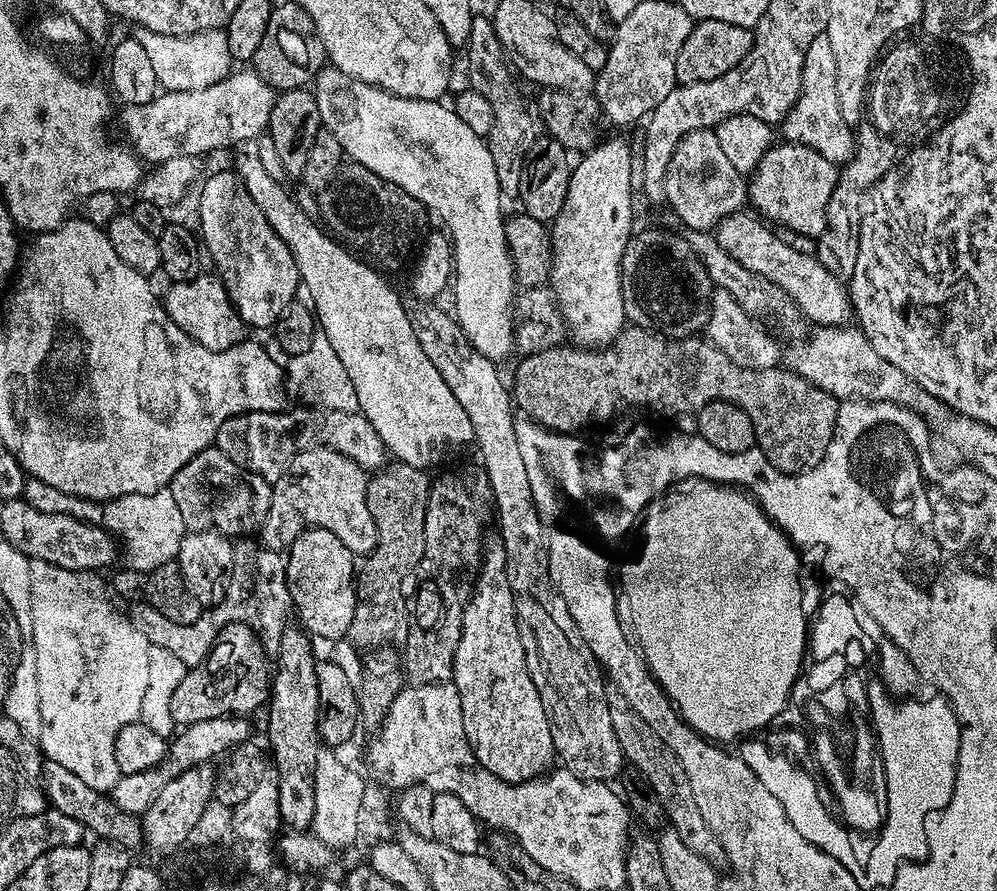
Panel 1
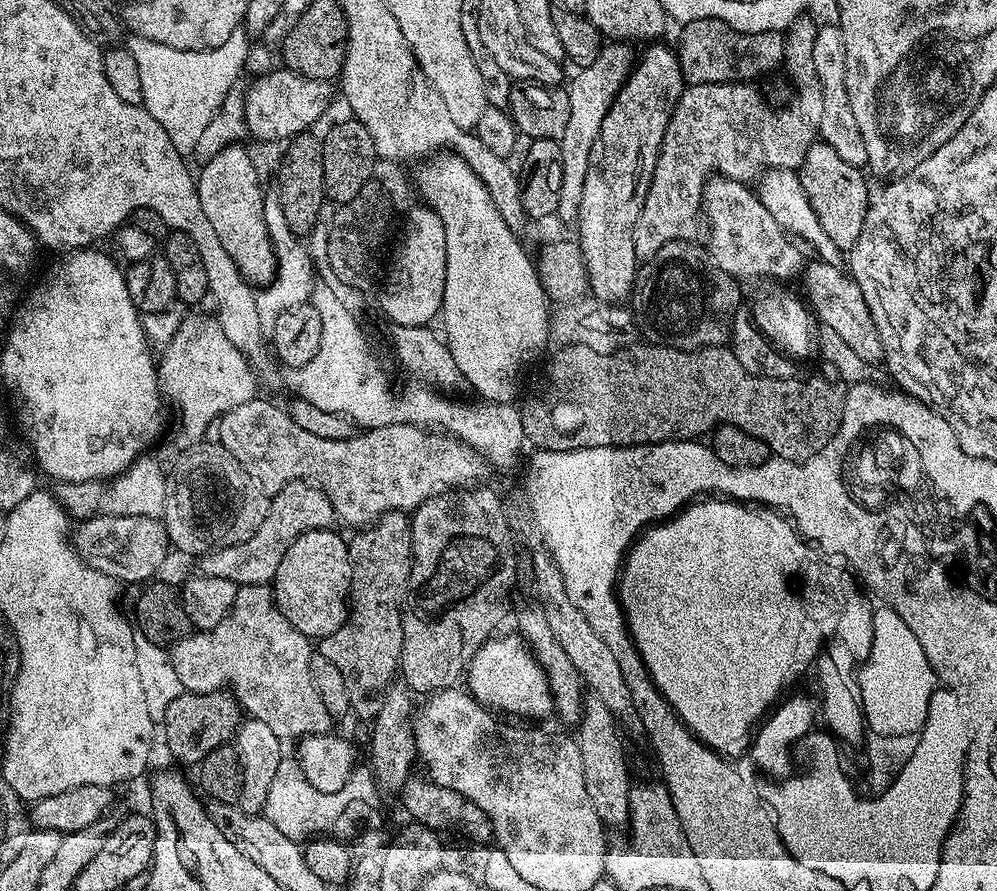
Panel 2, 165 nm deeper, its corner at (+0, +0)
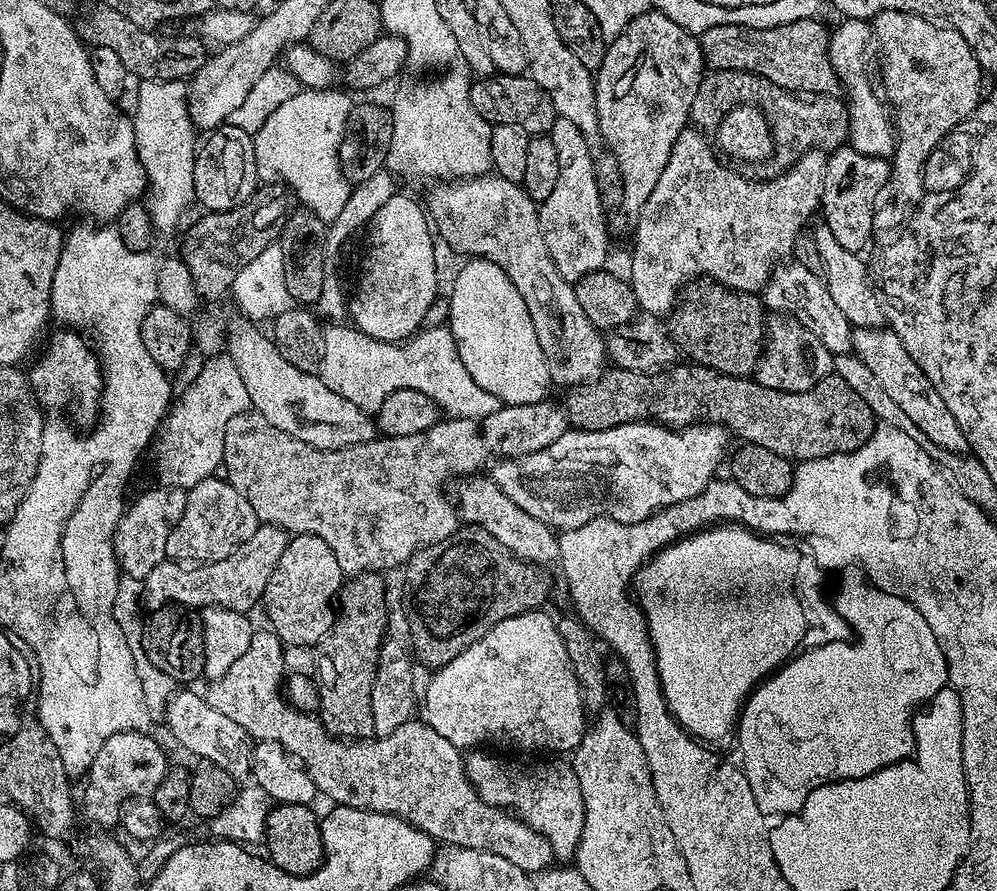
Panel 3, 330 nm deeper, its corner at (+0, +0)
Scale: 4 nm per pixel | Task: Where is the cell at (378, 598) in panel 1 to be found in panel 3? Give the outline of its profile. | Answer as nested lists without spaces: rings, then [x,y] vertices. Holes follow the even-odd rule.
[[[360,572],[357,576],[345,579],[338,597],[339,615],[335,617],[329,632],[314,648],[314,679],[320,689],[318,719],[329,732],[344,738],[368,738],[374,733],[372,687],[380,647],[389,635],[384,578],[378,572]]]

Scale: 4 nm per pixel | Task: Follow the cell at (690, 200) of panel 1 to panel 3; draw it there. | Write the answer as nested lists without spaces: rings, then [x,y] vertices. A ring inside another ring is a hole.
[[[795,262],[781,263],[773,271],[771,280],[764,285],[762,299],[771,311],[773,308],[776,314],[791,316],[799,324],[806,326],[806,330],[810,330],[810,334],[814,334],[814,338],[818,338],[818,342],[822,342],[822,346],[826,346],[833,357],[852,352],[853,324],[846,318],[846,314],[842,314],[842,310],[838,310],[834,298],[830,298],[828,285],[806,266]]]

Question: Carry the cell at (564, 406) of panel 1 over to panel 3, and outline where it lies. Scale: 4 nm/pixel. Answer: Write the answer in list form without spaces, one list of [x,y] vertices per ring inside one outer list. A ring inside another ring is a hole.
[[[677,362],[653,373],[612,366],[601,372],[600,377],[592,383],[577,384],[563,394],[562,407],[568,416],[569,425],[581,432],[610,430],[619,424],[647,420],[677,430],[683,430],[690,424],[719,424],[721,428],[727,428],[735,439],[737,436],[737,441],[766,446],[766,450],[774,450],[774,454],[782,454],[782,458],[793,462],[826,458],[839,452],[853,452],[872,437],[872,431],[878,426],[870,406],[866,406],[860,395],[835,374],[822,378],[822,382],[810,386],[810,390],[787,392],[770,390],[770,386],[762,386],[755,378],[722,374],[713,368],[691,362]]]

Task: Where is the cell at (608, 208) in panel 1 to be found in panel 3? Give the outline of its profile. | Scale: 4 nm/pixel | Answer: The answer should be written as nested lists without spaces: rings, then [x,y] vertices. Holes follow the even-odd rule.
[[[655,10],[638,14],[638,18],[627,24],[622,34],[608,44],[602,66],[594,72],[598,126],[603,147],[616,161],[616,168],[620,171],[618,201],[629,212],[629,217],[639,216],[642,206],[646,206],[646,198],[650,198],[654,191],[678,134],[689,127],[691,102],[705,73],[699,39],[678,26],[678,22],[670,22],[666,14]]]

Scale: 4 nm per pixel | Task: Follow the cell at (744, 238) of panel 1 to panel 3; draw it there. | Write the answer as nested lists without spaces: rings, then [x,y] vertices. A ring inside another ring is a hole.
[[[853,327],[852,352],[859,360],[866,362],[870,374],[874,374],[874,378],[878,378],[879,384],[886,389],[886,395],[913,419],[914,424],[926,433],[926,438],[938,442],[940,446],[951,452],[964,454],[969,451],[968,440],[962,434],[958,422],[954,422],[954,414],[946,410],[946,402],[942,402],[930,378],[926,378],[918,362],[910,358],[906,346],[902,346],[902,338],[898,338],[891,330],[885,330],[883,327]]]

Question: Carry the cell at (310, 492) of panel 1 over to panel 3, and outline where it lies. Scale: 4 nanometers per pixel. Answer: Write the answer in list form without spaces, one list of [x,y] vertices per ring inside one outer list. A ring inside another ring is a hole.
[[[260,524],[246,543],[238,545],[234,554],[222,560],[209,560],[189,566],[165,558],[143,579],[143,607],[151,610],[173,604],[188,610],[203,610],[220,604],[235,612],[251,613],[251,608],[263,601],[266,582],[270,582],[270,574],[274,574],[274,566],[278,566],[278,558],[282,558],[282,550],[286,550],[289,539],[289,533],[283,528]]]

